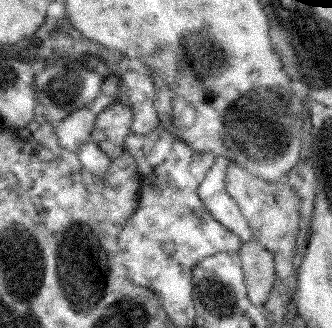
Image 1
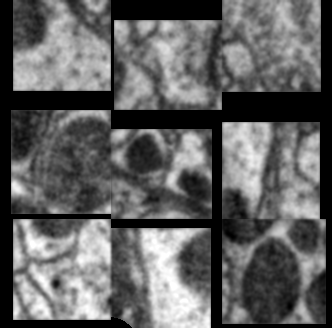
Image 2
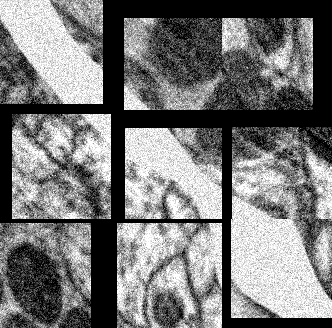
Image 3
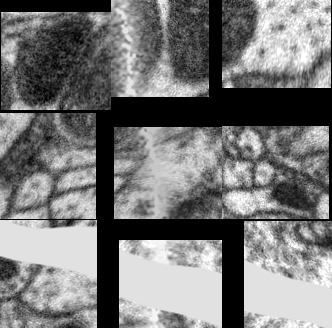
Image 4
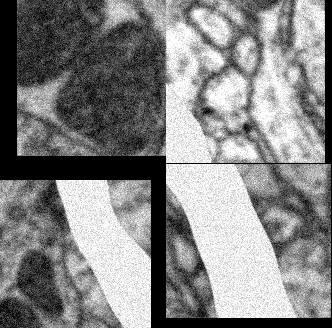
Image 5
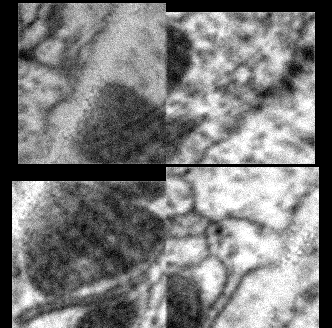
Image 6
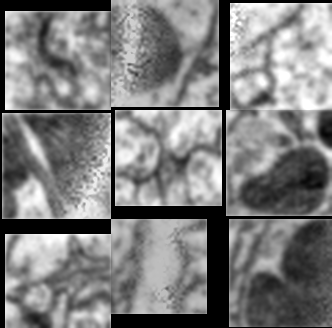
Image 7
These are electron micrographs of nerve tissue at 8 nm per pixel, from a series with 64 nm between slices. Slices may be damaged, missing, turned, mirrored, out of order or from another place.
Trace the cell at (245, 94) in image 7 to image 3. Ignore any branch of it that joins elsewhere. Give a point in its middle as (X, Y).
(176, 209)

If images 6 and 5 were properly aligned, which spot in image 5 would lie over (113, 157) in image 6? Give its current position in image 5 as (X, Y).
(61, 53)

